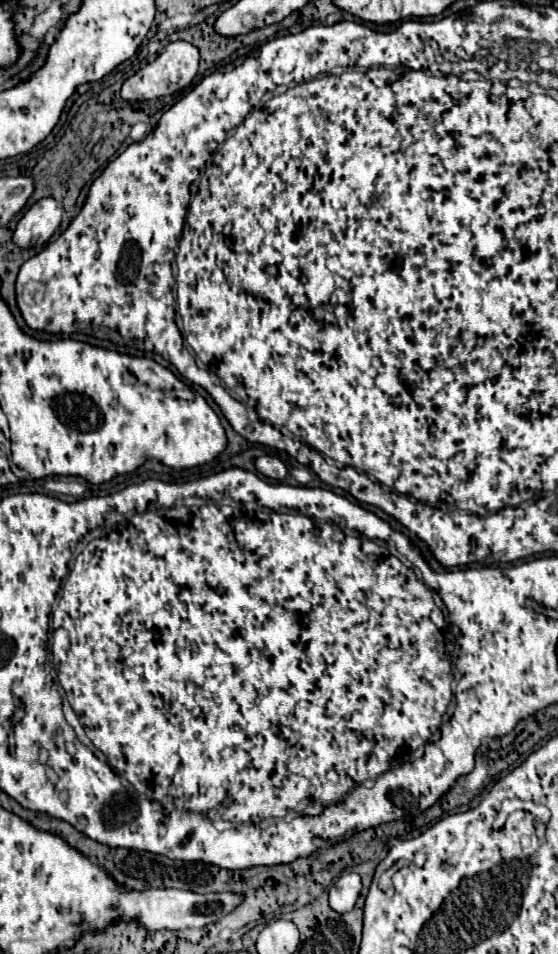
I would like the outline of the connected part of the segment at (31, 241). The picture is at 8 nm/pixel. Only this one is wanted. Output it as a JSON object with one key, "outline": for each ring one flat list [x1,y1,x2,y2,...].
{"outline":[[52,197,36,201,16,223,12,241,22,249,46,245,54,231,60,227,62,211,62,203]]}

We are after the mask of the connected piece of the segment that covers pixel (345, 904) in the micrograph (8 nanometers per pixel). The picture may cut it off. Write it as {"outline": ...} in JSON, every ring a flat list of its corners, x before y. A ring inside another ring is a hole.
{"outline":[[344,873,330,886,328,891,330,907,337,913,344,914,356,905,360,895,360,877,356,873]]}

